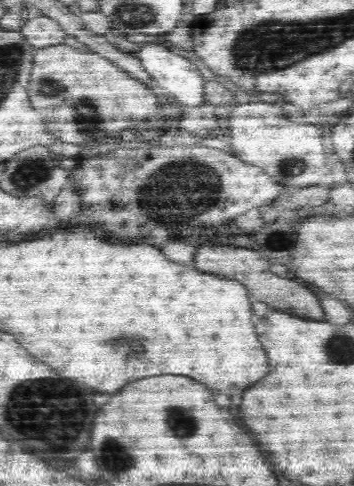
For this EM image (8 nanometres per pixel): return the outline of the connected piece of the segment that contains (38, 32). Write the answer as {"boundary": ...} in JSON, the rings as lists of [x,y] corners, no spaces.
{"boundary":[[[47,16],[23,19],[19,26],[19,34],[36,49],[49,45],[65,43],[65,34],[62,28]]]}

